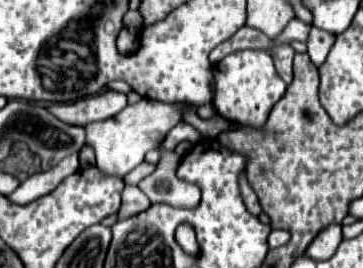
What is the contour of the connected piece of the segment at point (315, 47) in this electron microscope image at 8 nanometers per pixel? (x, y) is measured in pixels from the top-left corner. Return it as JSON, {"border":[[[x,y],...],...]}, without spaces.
{"border":[[[313,26],[313,30],[309,32],[309,40],[307,40],[307,54],[311,58],[311,62],[315,62],[315,66],[321,66],[327,58],[327,38],[335,38],[329,32],[323,32],[319,28]]]}

